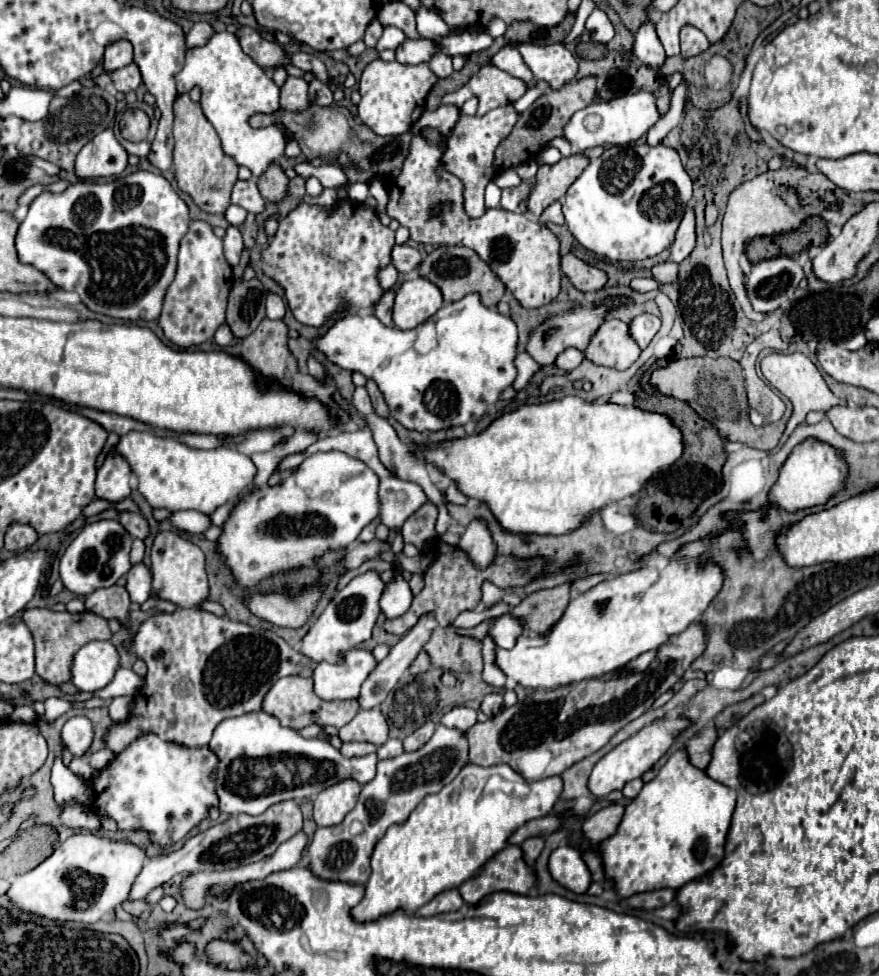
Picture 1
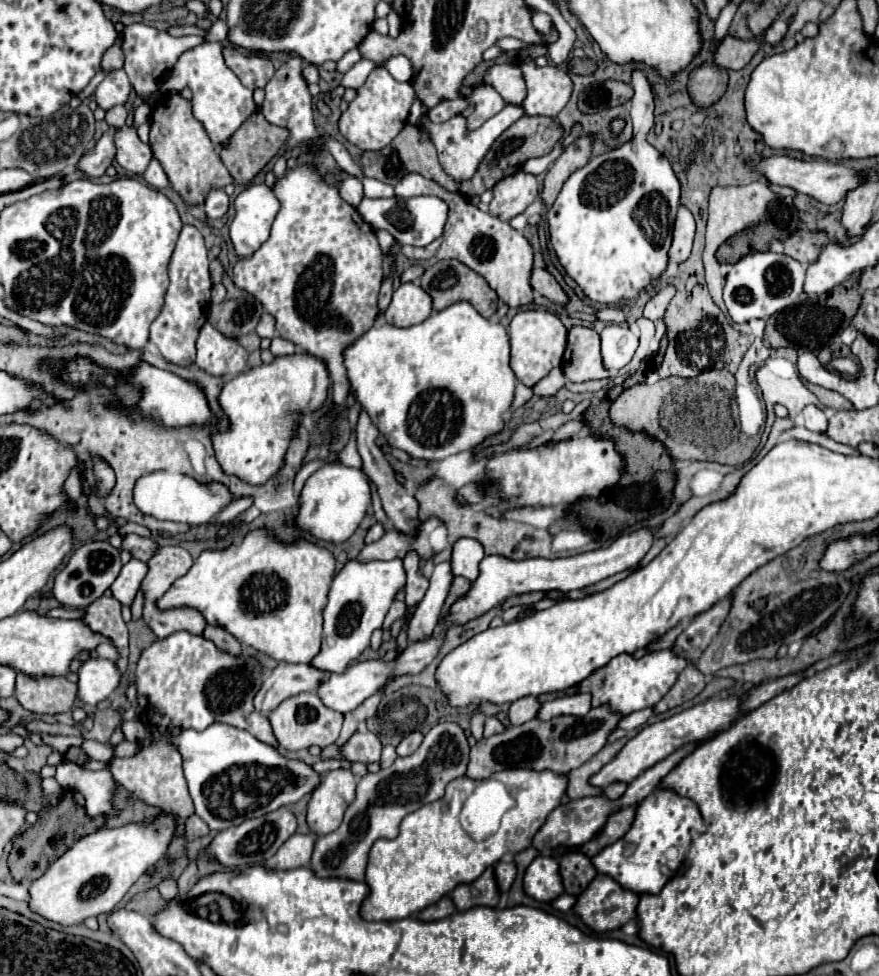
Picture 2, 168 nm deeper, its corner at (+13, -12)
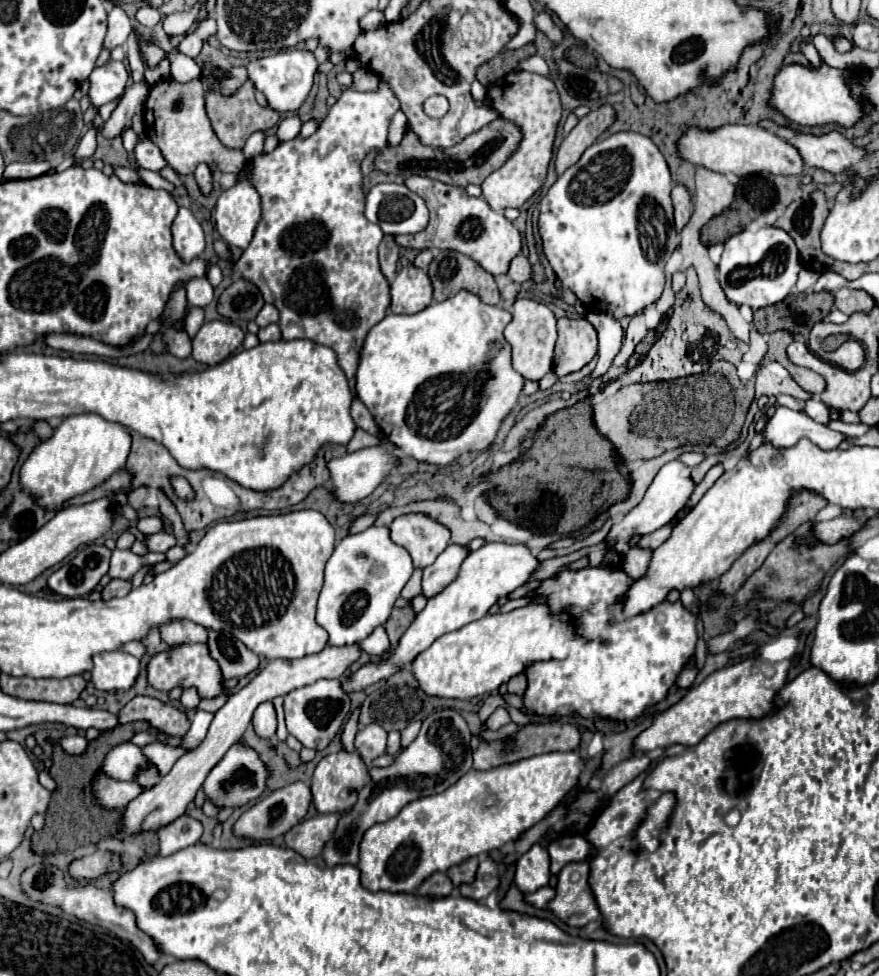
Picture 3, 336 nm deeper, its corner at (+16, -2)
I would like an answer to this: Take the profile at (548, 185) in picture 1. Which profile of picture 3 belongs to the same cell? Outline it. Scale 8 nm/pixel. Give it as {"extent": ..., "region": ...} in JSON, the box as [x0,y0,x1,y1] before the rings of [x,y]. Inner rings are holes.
{"extent":[556,105,616,175],"region":[[[602,105],[590,111],[578,121],[578,125],[564,137],[556,155],[556,173],[562,175],[570,165],[574,165],[582,153],[616,121],[616,111],[612,105]]]}

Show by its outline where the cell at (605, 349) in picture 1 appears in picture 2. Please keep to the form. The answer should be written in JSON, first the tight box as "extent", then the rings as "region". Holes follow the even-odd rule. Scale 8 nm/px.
{"extent":[561,327,609,383],"region":[[[571,327],[561,369],[569,381],[581,383],[591,379],[607,379],[609,371],[601,359],[601,339],[589,327]]]}

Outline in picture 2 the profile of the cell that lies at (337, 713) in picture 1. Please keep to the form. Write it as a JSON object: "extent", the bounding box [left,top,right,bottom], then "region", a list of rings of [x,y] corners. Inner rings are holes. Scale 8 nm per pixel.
{"extent":[267,693,343,751],"region":[[[299,693],[299,695],[287,697],[285,701],[281,701],[279,707],[275,707],[267,715],[267,719],[269,719],[269,723],[273,727],[273,733],[279,741],[279,747],[283,751],[307,749],[311,745],[319,745],[319,747],[333,745],[337,741],[341,725],[343,725],[343,713],[327,709],[315,693]]]}

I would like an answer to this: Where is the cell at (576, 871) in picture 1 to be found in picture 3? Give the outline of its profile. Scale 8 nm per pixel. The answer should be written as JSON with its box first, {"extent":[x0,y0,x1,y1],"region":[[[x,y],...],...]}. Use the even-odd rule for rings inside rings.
{"extent":[514,845,550,893],"region":[[[532,845],[530,851],[526,851],[516,861],[514,871],[514,883],[522,893],[532,893],[550,881],[550,859],[548,851],[542,845]]]}

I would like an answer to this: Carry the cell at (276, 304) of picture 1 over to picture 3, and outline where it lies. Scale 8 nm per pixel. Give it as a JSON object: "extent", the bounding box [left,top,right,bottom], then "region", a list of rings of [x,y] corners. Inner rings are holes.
{"extent":[256,305,280,327],"region":[[[264,305],[260,315],[256,317],[256,323],[258,323],[258,327],[266,327],[270,323],[278,323],[278,319],[280,319],[278,317],[278,309],[274,305]]]}

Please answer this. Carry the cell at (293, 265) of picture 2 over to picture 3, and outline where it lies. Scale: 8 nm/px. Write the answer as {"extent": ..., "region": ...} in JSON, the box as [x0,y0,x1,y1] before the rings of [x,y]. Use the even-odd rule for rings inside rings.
{"extent":[234,81,400,379],"region":[[[384,81],[374,93],[348,89],[330,107],[314,135],[280,143],[272,153],[262,153],[250,163],[250,181],[260,195],[262,217],[250,245],[236,261],[234,271],[256,283],[264,301],[272,303],[280,311],[280,329],[284,339],[310,339],[330,347],[338,355],[338,363],[348,379],[356,375],[366,333],[386,317],[390,307],[390,285],[378,265],[378,245],[384,233],[376,223],[370,223],[364,217],[360,165],[372,149],[386,147],[388,125],[398,109],[400,103]]]}

